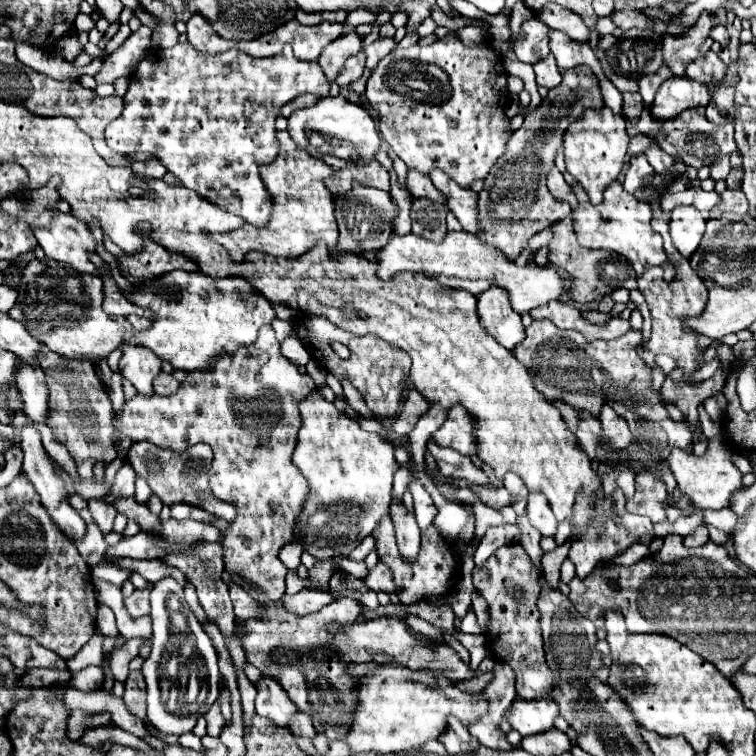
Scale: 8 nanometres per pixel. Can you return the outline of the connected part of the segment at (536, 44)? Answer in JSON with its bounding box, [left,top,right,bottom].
[513,18,549,64]

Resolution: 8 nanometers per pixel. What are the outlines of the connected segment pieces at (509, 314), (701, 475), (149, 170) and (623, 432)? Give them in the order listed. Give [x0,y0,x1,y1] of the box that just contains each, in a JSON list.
[[477,286,525,350],[667,436,743,510],[131,160,165,180],[597,404,631,450]]

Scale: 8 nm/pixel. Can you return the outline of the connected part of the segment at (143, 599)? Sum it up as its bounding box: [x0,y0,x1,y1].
[125,584,151,618]

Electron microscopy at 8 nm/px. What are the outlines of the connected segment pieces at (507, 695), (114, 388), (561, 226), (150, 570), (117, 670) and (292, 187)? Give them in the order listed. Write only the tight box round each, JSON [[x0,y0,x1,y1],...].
[[485,662,515,704],[109,373,125,412],[549,216,637,304],[112,558,185,586],[109,638,141,682],[229,150,337,258]]

